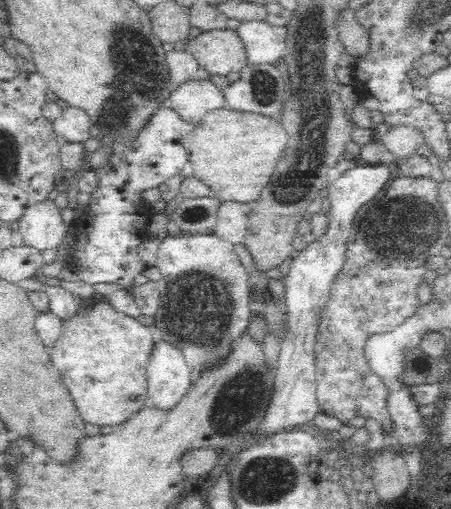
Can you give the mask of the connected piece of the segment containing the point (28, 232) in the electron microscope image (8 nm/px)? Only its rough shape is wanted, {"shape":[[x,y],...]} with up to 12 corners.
{"shape":[[47,200],[17,220],[24,246],[40,252],[64,243],[61,209]]}

